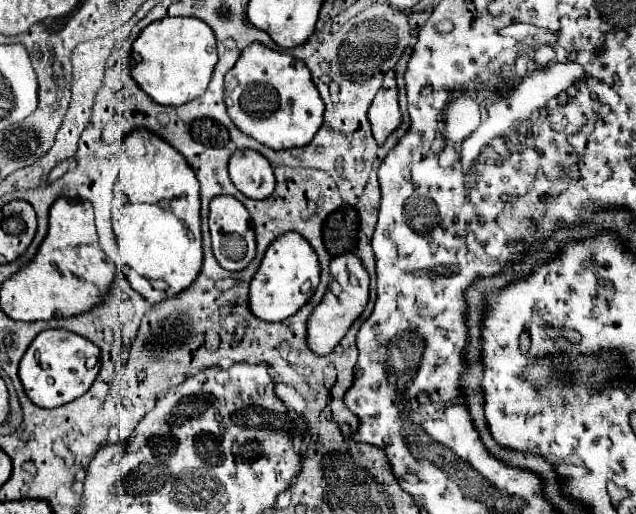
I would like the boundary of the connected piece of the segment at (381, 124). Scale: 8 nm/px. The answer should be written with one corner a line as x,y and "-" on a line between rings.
387,72
381,90
375,94
369,112
367,112
373,138
377,144
383,144
385,138
401,124
401,112
397,102
397,84
395,84
395,72

